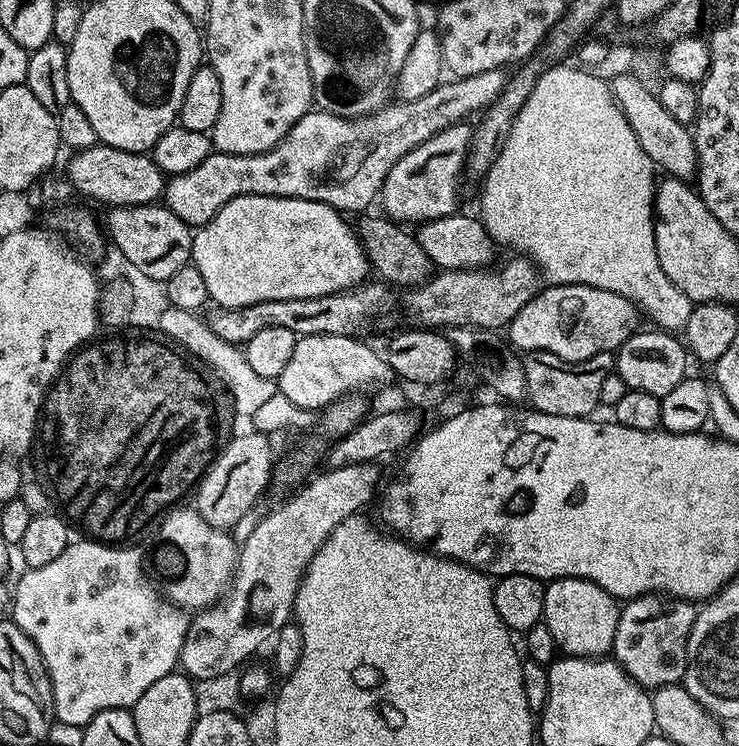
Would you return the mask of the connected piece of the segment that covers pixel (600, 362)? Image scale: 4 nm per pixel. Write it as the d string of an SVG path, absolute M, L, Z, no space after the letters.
M530 352L523 357L523 361L527 403L537 412L555 416L591 417L595 413L592 411L601 407L602 382L606 374L614 371L611 352L594 354L594 358L586 358L582 362L563 360L549 352Z

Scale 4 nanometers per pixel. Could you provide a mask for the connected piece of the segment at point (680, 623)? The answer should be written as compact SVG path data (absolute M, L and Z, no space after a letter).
M663 594L635 596L621 607L611 655L628 677L645 690L680 684L686 674L688 639L697 611L691 600L677 600Z

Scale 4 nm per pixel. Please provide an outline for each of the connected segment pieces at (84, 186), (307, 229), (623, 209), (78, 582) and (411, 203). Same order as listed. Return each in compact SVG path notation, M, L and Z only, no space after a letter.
M96 143L92 148L87 148L75 153L68 164L66 179L77 193L89 196L92 200L101 200L104 206L115 206L125 208L131 204L151 204L159 201L164 195L166 187L165 173L160 171L159 166L152 161L151 155L143 152L123 152L112 148L109 144Z
M239 196L226 202L226 206L222 206L222 210L218 210L218 214L214 214L214 218L210 218L210 222L201 224L195 229L192 237L191 263L196 265L198 274L202 274L202 278L206 281L206 290L211 303L221 308L241 308L242 306L250 306L254 302L266 302L267 300L318 298L322 294L330 294L331 292L346 292L365 283L367 276L364 275L369 275L370 265L368 256L365 254L363 246L360 245L360 237L357 236L355 227L351 223L347 224L344 220L347 219L336 209L317 200L278 198L277 196Z
M568 62L545 68L540 73L534 90L530 90L530 98L526 98L499 156L490 166L490 170L484 173L482 183L484 183L484 189L480 192L478 216L484 222L484 229L497 245L505 244L506 247L512 248L508 250L531 260L536 265L536 271L549 285L581 284L594 286L598 290L610 290L614 294L625 296L643 312L643 315L645 312L656 323L653 325L657 329L673 334L683 329L686 318L690 318L694 305L690 298L686 298L686 294L682 294L682 290L678 290L678 286L674 286L674 282L670 282L670 278L666 278L666 270L662 270L662 262L658 262L658 250L654 242L658 169L654 162L650 162L646 150L638 146L638 138L634 138L634 130L630 130L630 122L626 122L626 114L622 114L618 102L612 97L612 85L607 79L603 80L595 71L573 66Z
M91 538L73 539L46 566L28 568L10 592L10 619L38 650L52 687L52 711L61 724L83 728L102 710L131 709L132 705L180 663L189 613L152 589L144 577L140 552L128 546L102 544Z
M471 123L455 124L398 158L390 174L386 174L386 182L378 197L379 207L384 207L381 208L383 215L408 226L453 215L457 211L456 199L460 196L460 175L466 172L472 130Z

